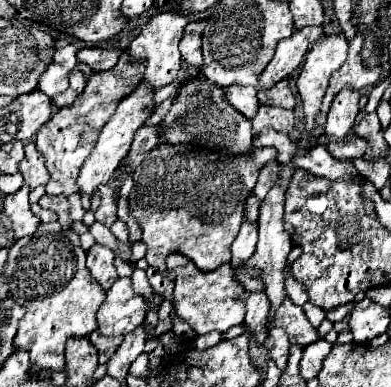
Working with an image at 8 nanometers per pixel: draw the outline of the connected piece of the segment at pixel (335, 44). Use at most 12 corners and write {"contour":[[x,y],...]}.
{"contour":[[343,34],[325,36],[309,50],[297,92],[305,112],[299,150],[327,144],[313,138],[329,78],[347,58]]}

